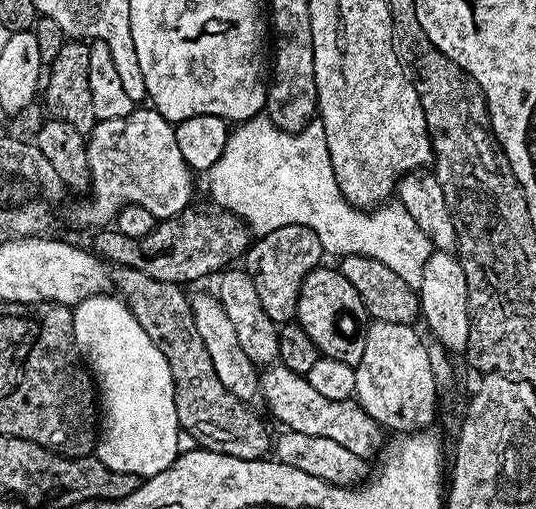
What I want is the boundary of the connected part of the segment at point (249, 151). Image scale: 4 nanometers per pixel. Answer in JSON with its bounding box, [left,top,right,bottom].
[207,115,435,290]

